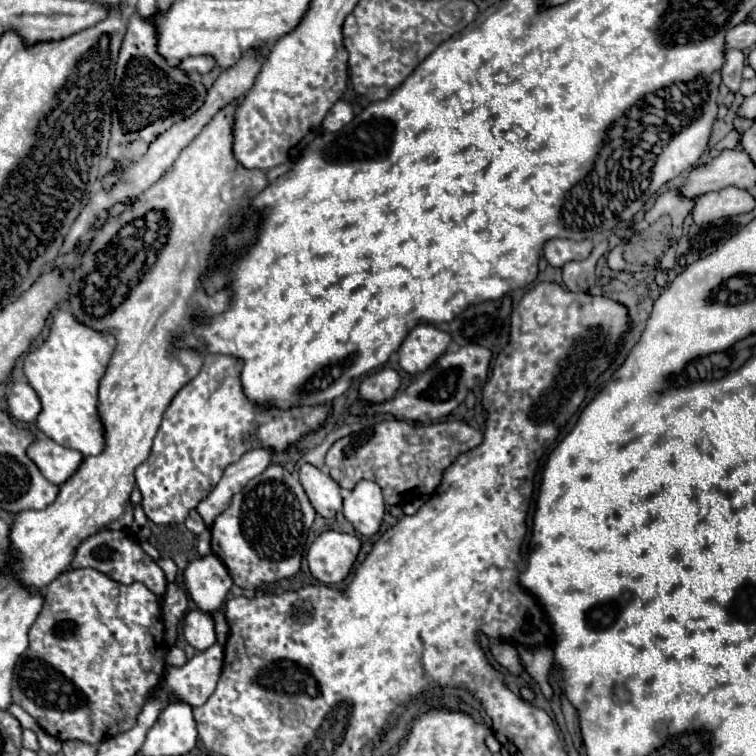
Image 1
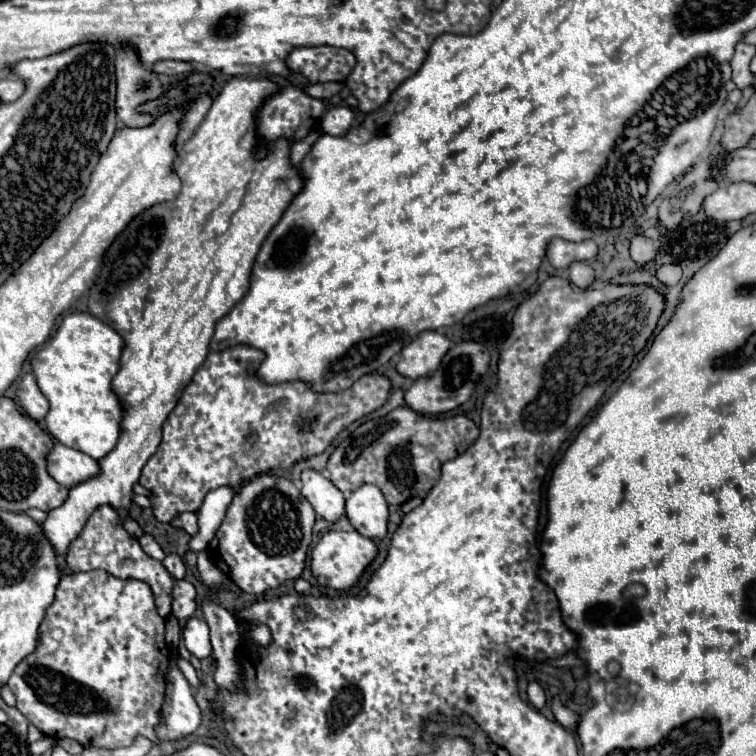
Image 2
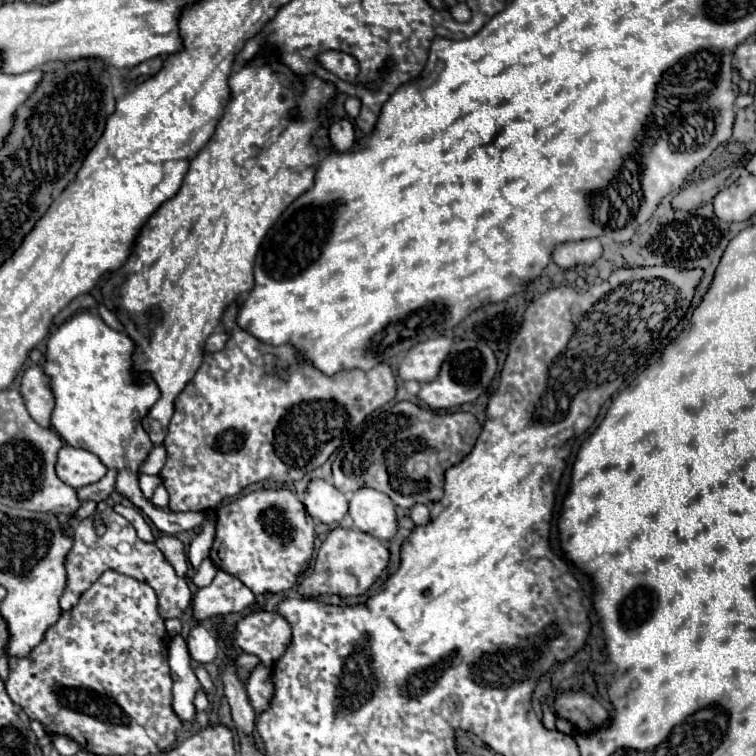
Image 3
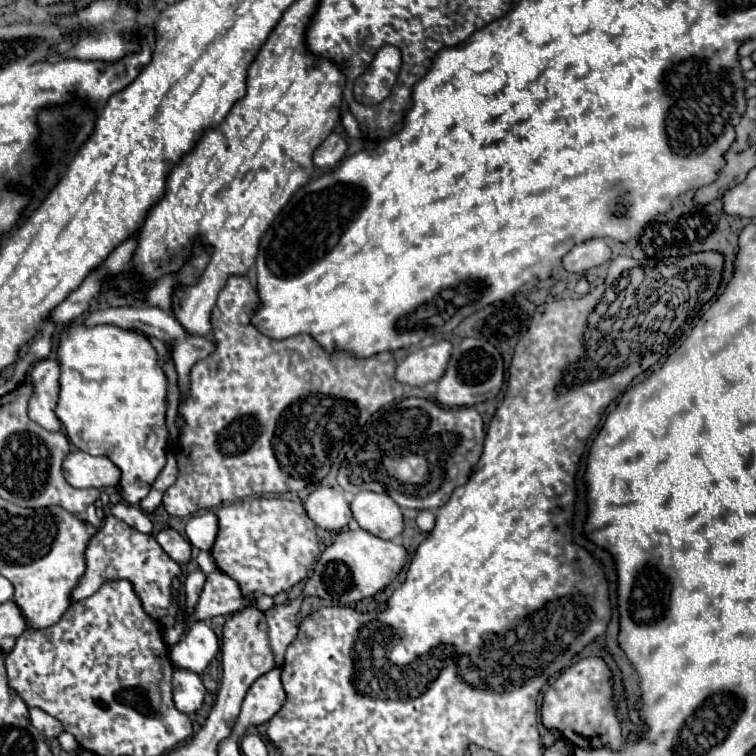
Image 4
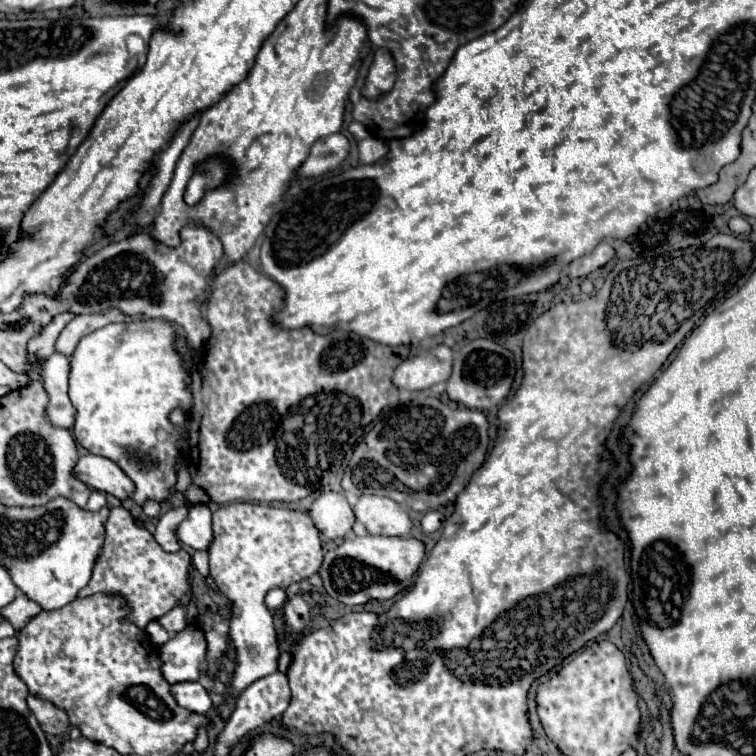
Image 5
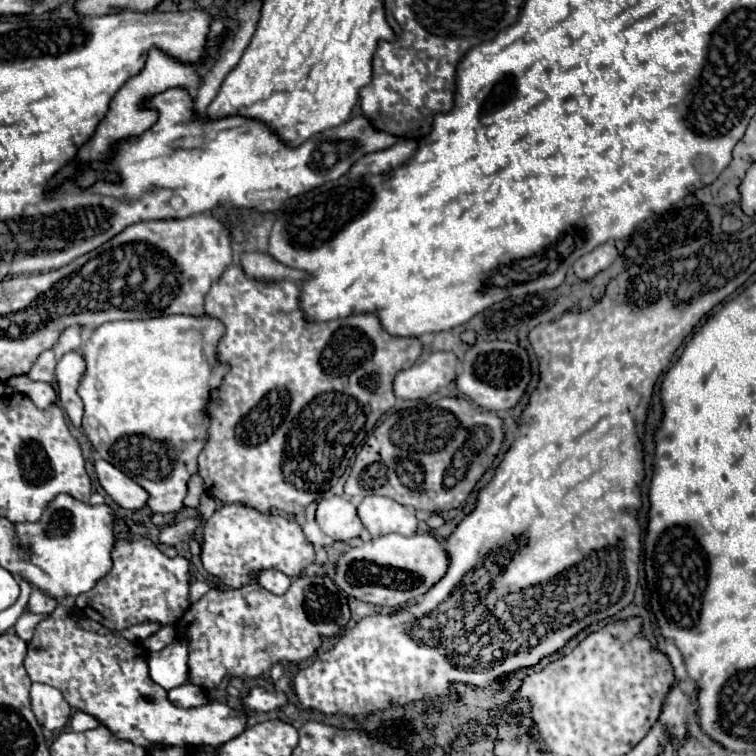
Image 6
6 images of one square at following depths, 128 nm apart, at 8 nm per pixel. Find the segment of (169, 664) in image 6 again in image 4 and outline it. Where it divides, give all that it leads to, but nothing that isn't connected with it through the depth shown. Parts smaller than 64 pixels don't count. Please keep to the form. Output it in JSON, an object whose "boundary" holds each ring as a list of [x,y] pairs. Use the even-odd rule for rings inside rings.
{"boundary":[[[194,622],[186,636],[170,646],[170,662],[194,674],[202,674],[218,652],[218,638],[206,622]]]}

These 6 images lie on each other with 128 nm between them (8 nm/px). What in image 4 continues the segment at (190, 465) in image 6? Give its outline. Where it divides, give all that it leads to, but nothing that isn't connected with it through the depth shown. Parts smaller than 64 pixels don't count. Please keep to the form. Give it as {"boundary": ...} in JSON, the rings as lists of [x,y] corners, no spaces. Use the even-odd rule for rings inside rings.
{"boundary":[[[110,324],[100,326],[72,326],[64,334],[60,334],[58,346],[58,362],[62,368],[60,374],[60,400],[56,414],[70,438],[70,442],[88,454],[104,454],[108,456],[120,470],[122,478],[118,484],[120,496],[138,504],[140,494],[136,486],[148,486],[166,466],[168,452],[168,426],[166,426],[166,410],[168,410],[168,378],[164,368],[158,362],[158,354],[150,340],[132,330],[124,330]]]}

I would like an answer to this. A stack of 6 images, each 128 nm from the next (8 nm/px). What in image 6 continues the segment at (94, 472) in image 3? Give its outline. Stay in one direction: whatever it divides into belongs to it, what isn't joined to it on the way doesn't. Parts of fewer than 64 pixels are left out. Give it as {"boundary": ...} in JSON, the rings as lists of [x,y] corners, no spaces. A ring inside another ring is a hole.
{"boundary":[[[96,460],[94,464],[96,476],[100,480],[100,486],[108,492],[108,496],[126,510],[142,510],[148,504],[148,492],[136,484],[132,478],[122,474],[118,468],[114,468],[106,460]]]}

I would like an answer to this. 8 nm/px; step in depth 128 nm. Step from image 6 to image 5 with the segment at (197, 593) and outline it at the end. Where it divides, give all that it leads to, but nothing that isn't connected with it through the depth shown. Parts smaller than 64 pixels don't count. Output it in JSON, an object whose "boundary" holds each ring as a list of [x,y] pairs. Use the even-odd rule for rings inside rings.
{"boundary":[[[178,604],[178,608],[172,608],[168,614],[164,614],[158,624],[168,630],[170,634],[176,634],[180,630],[184,630],[188,624],[188,618],[186,618],[186,604]]]}

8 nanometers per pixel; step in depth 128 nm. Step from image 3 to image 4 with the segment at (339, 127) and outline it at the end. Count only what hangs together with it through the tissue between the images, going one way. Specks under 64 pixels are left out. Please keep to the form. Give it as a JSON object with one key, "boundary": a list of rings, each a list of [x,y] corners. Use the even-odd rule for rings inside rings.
{"boundary":[[[330,134],[314,152],[314,164],[320,168],[334,168],[346,154],[346,142],[338,134]]]}

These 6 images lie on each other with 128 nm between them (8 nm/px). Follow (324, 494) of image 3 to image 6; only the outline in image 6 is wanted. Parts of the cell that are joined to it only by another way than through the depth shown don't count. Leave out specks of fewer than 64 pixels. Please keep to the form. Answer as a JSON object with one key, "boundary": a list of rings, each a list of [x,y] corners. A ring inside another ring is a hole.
{"boundary":[[[332,496],[318,504],[316,522],[332,540],[340,542],[360,538],[360,532],[364,530],[356,508],[350,504],[350,500],[340,496]]]}

